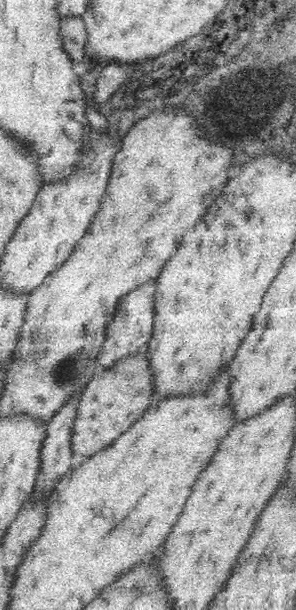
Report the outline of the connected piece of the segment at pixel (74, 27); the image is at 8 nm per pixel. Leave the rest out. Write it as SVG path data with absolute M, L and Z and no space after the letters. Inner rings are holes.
M73 17L62 21L58 36L64 52L70 57L73 64L80 64L87 60L84 48L88 43L88 31L86 31L83 19Z

